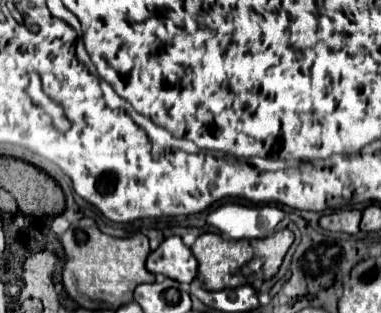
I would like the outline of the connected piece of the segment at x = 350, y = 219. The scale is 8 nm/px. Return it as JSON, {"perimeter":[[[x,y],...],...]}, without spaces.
{"perimeter":[[[341,210],[341,212],[333,212],[333,214],[323,214],[319,220],[319,226],[323,230],[357,234],[359,222],[361,222],[361,210]]]}

